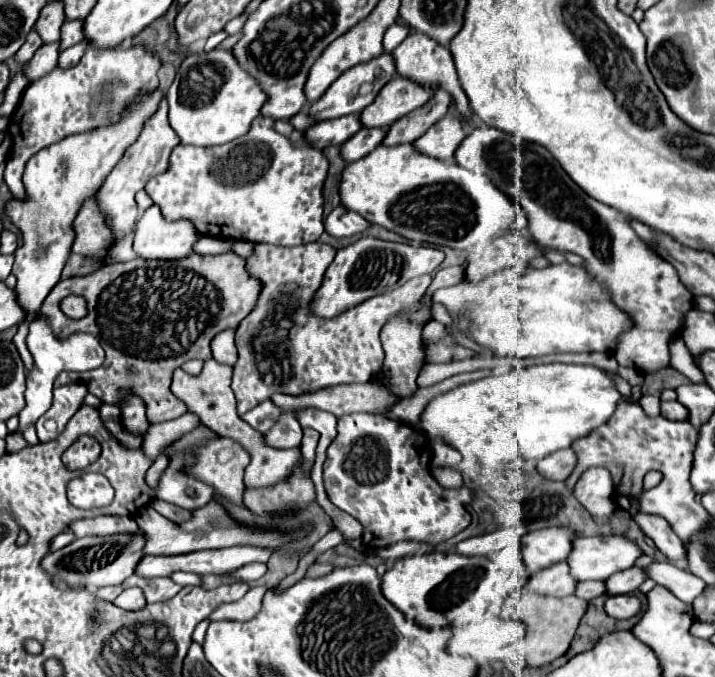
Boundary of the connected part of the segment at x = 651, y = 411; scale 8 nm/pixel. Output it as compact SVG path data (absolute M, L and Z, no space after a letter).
M644 395L644 397L640 399L640 405L642 405L642 409L646 411L648 417L658 417L658 415L660 415L660 399L658 399L658 397Z

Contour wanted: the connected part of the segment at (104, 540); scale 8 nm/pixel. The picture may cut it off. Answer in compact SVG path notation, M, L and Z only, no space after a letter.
M116 533L116 535L88 535L82 539L74 539L68 547L54 551L44 557L42 567L56 579L68 587L86 587L96 591L104 585L120 585L124 579L136 573L136 561L144 557L146 535L138 533Z

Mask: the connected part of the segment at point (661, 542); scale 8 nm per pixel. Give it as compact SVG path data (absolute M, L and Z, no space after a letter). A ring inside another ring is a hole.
M636 513L634 521L644 531L644 535L648 535L654 541L656 549L662 551L668 559L684 559L686 557L684 543L680 541L680 537L676 537L676 533L672 533L672 527L668 525L668 521L664 521L664 517Z

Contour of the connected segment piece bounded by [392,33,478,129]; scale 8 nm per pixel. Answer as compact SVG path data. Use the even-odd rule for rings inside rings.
M410 33L394 51L394 61L396 61L396 71L398 75L406 77L406 79L412 79L416 83L426 83L426 85L432 85L432 83L438 83L436 87L440 89L446 89L448 93L454 95L454 101L456 105L460 107L460 113L468 119L468 127L470 129L476 129L476 115L470 111L468 107L468 99L466 99L466 93L462 91L460 83L458 83L458 75L454 71L454 61L452 61L452 53L448 47L436 43L434 39L430 39L428 35L424 33Z

